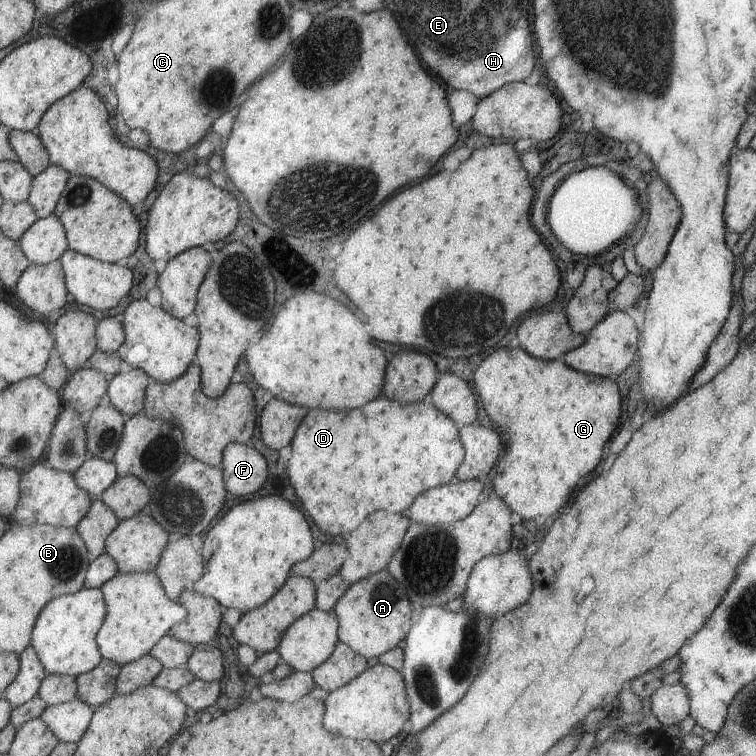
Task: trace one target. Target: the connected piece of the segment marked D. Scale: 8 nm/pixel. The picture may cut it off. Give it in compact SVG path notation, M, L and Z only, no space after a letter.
M382 396L375 398L373 402L367 402L365 406L357 408L357 410L335 410L335 412L331 412L331 410L309 409L305 417L299 422L295 435L291 438L290 446L291 458L285 463L285 473L290 486L297 498L299 498L303 510L305 510L305 514L311 518L321 533L342 537L356 530L357 526L375 510L385 510L387 513L405 513L405 510L409 509L417 494L435 486L448 484L454 480L457 466L461 464L464 456L463 446L459 441L458 426L455 425L451 418L445 416L441 410L437 410L435 406L424 404L422 401L399 405L397 402L392 402Z

